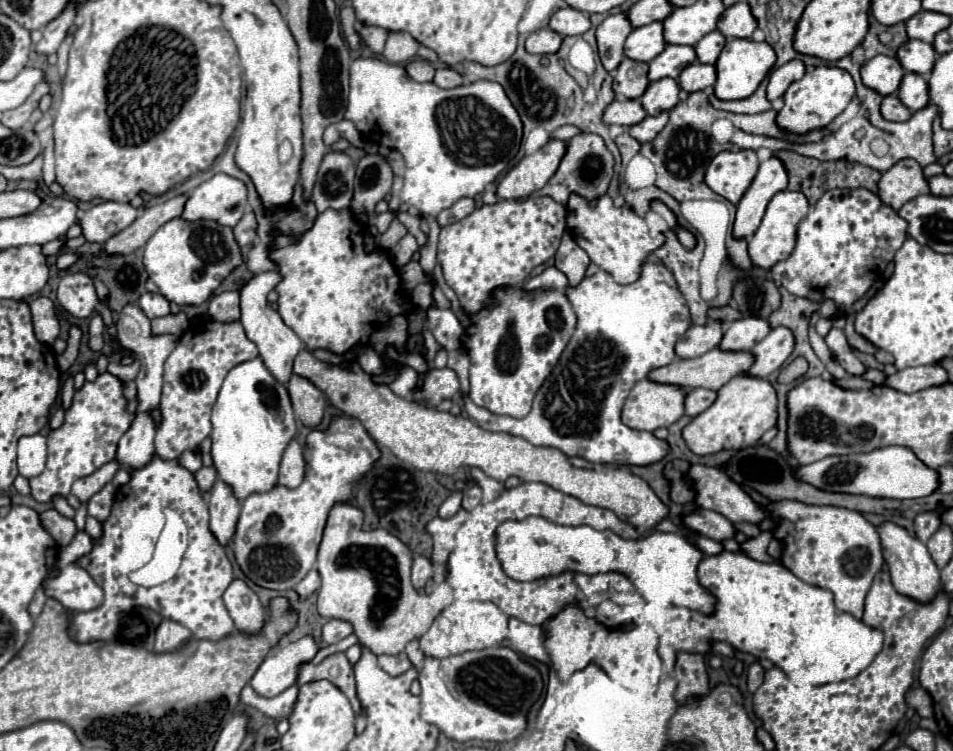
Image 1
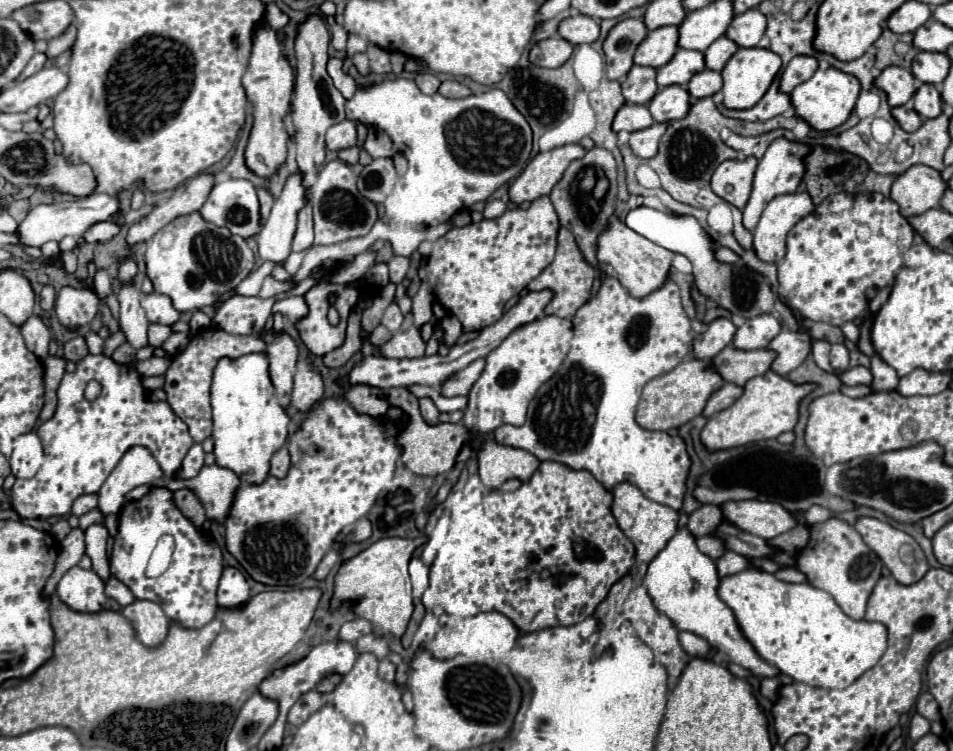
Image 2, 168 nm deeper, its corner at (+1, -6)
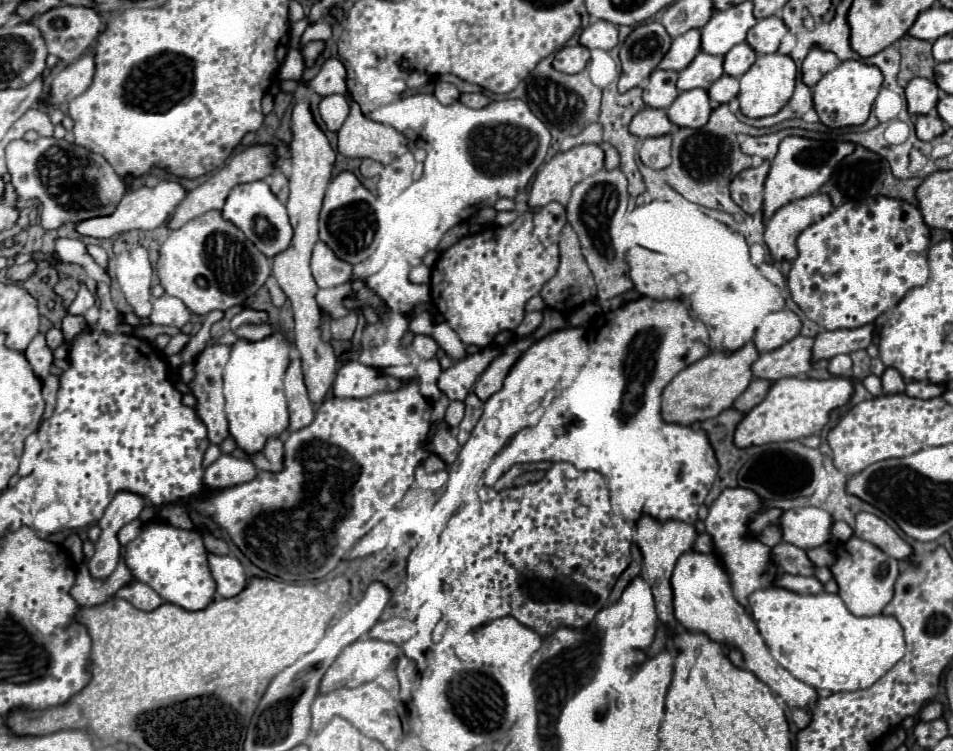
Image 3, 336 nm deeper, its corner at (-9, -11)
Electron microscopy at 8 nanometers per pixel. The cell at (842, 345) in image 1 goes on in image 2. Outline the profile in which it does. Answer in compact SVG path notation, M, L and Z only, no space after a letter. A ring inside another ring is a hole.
M832 344L830 350L830 364L836 370L846 370L850 364L850 356L848 356L848 348L844 344Z

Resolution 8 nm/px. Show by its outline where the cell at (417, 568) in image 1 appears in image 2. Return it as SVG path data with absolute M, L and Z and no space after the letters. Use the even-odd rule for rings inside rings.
M414 558L410 562L410 578L412 578L412 586L414 586L414 598L422 598L424 590L428 588L428 574L430 574L430 568L420 558Z

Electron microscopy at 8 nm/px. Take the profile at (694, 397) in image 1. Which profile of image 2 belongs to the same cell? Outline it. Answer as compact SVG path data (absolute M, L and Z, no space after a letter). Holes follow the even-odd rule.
M724 382L724 384L720 386L720 390L716 390L716 394L712 394L712 398L708 398L708 402L706 402L704 410L702 410L702 416L704 416L704 418L710 418L710 416L714 416L716 412L732 406L732 404L738 400L740 394L742 394L742 388L740 388L740 386Z

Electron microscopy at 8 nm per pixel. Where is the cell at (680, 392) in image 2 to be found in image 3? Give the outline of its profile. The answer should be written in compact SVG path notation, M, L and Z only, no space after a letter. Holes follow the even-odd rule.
M746 343L738 351L714 351L708 357L692 363L680 371L662 393L662 415L668 423L692 425L716 417L724 409L732 407L734 399L746 391L752 381L752 363L758 359L754 343Z

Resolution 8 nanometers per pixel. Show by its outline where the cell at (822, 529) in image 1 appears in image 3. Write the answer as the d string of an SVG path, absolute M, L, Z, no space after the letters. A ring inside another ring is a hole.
M852 537L844 545L840 545L836 549L836 555L838 555L838 561L832 565L832 573L834 573L834 579L840 587L838 595L848 605L848 609L858 617L882 613L882 609L886 607L886 603L894 595L894 583L900 573L900 569L898 569L900 561L886 555L876 545L862 541L858 537Z

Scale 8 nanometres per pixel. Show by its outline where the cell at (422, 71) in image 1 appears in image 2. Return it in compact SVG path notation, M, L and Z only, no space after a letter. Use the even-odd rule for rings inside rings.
M418 72L414 82L424 94L434 94L438 90L438 86L440 86L440 78L436 74L432 74L432 72Z

